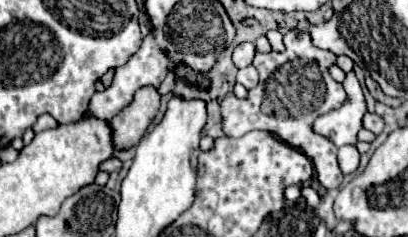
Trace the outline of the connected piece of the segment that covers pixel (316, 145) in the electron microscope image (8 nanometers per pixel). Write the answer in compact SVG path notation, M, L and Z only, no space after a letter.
M289 31L283 41L287 47L285 53L271 51L255 55L259 85L249 91L247 99L237 99L235 95L225 97L221 105L223 131L229 137L241 137L253 129L285 131L285 143L299 149L313 161L319 183L325 189L339 187L343 183L343 173L337 163L337 147L311 129L313 119L347 103L343 85L333 81L329 75L329 67L335 63L335 55L331 51L317 49L311 43L311 37L301 31Z

